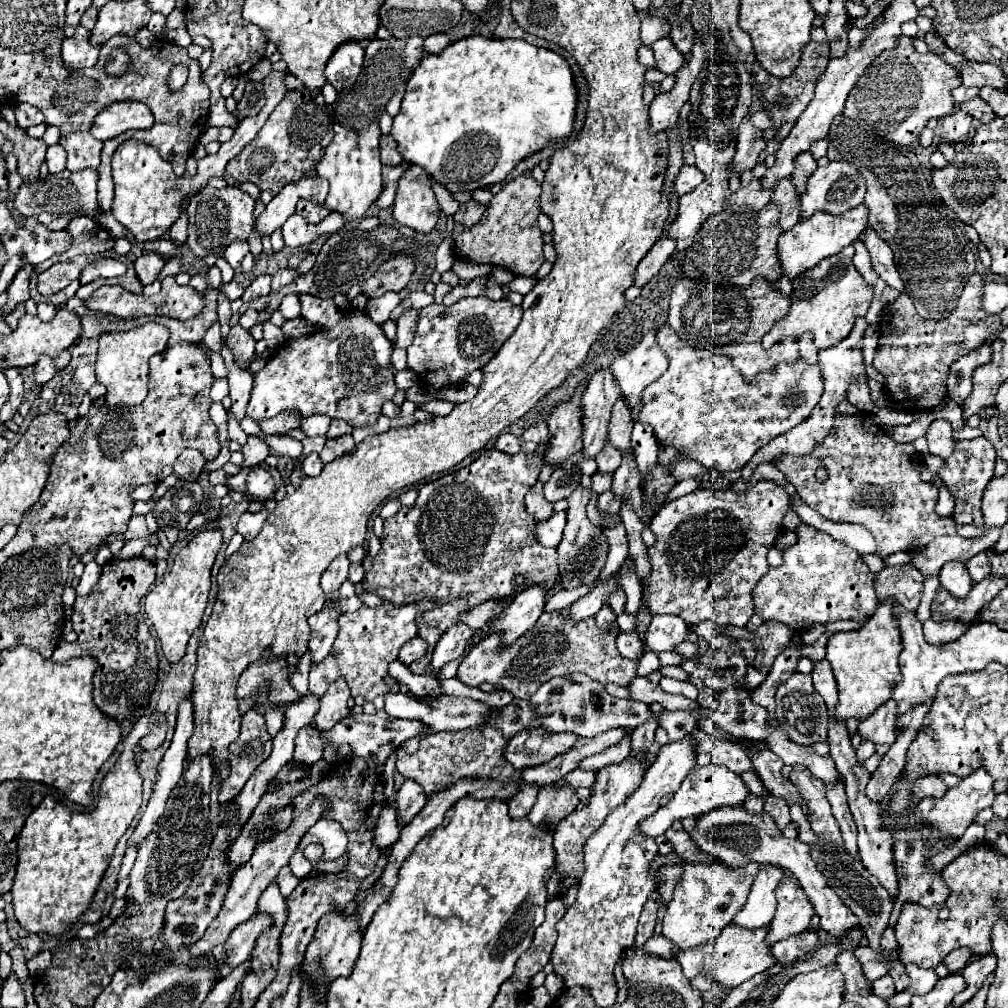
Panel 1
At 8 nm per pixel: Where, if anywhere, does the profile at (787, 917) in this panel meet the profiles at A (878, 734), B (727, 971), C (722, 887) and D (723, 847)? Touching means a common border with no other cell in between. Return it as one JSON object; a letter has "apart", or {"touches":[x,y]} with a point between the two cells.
{"A":"apart","B":{"touches":[764,938]},"C":"apart","D":{"touches":[801,889]}}

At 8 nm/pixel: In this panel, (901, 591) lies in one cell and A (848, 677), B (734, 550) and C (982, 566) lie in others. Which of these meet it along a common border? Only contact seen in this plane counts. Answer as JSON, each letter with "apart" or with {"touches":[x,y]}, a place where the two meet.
{"A":{"touches":[887,599]},"B":"apart","C":"apart"}

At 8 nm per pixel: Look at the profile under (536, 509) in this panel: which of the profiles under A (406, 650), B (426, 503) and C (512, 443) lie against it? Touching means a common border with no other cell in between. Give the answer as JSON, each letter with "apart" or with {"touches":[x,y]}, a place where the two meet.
{"A":"apart","B":{"touches":[524,503]},"C":"apart"}

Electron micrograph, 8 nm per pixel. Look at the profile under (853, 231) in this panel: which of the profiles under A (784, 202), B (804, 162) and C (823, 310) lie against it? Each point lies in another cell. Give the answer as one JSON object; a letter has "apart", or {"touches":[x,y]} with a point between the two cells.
{"A":{"touches":[791,227]},"B":"apart","C":{"touches":[816,265]}}

